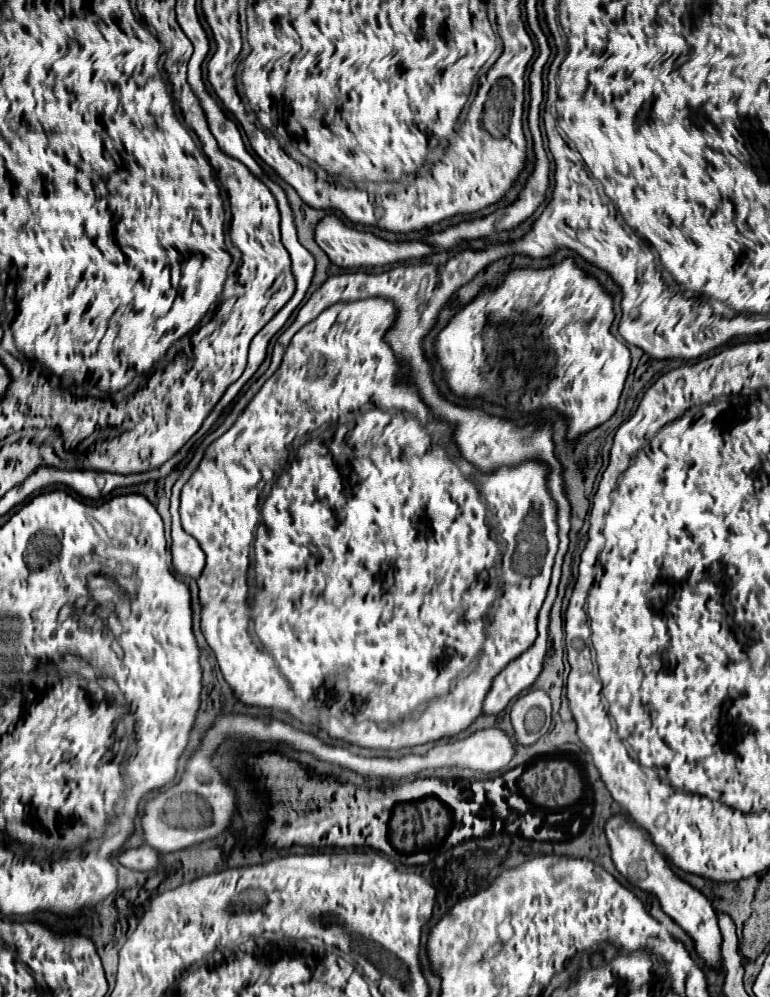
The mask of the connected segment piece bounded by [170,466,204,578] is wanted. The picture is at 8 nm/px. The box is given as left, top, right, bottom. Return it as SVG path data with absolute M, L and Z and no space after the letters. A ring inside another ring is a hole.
M186 466L182 476L178 478L178 482L172 488L172 498L170 498L170 514L172 514L172 546L170 546L170 554L172 554L172 566L178 574L182 576L190 576L190 578L198 578L202 568L204 568L204 552L200 548L200 544L196 544L196 540L192 536L188 536L182 530L180 524L180 514L178 514L178 504L180 504L180 488L186 484L186 480L190 478L194 466Z

